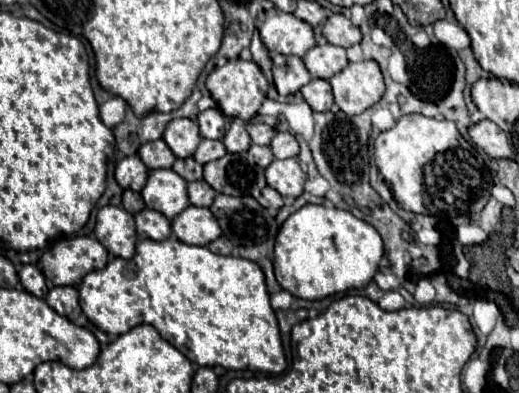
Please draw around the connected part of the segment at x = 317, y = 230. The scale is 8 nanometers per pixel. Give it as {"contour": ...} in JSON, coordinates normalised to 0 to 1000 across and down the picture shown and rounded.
{"contour":[[[588,522],[541,573],[530,608],[526,679],[538,725],[580,761],[626,761],[672,735],[707,730],[734,669],[738,613],[719,573],[672,537],[626,522]]]}

